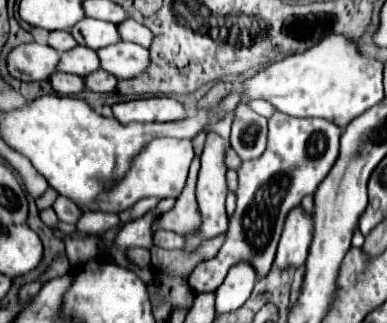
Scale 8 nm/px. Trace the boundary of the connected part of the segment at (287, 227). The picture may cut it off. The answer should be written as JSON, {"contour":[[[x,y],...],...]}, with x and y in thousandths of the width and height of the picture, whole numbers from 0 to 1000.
{"contour":[[[765,641],[744,659],[744,678],[734,690],[708,820],[718,833],[775,827],[791,808],[801,746],[806,746],[806,672],[786,666],[786,653]]]}

